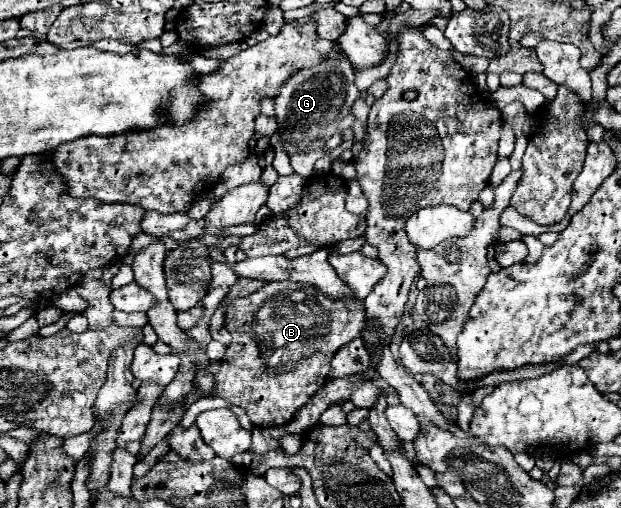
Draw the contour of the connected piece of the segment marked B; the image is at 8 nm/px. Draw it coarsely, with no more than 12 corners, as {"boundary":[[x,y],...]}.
{"boundary":[[268,282],[226,312],[218,396],[284,426],[366,311]]}

